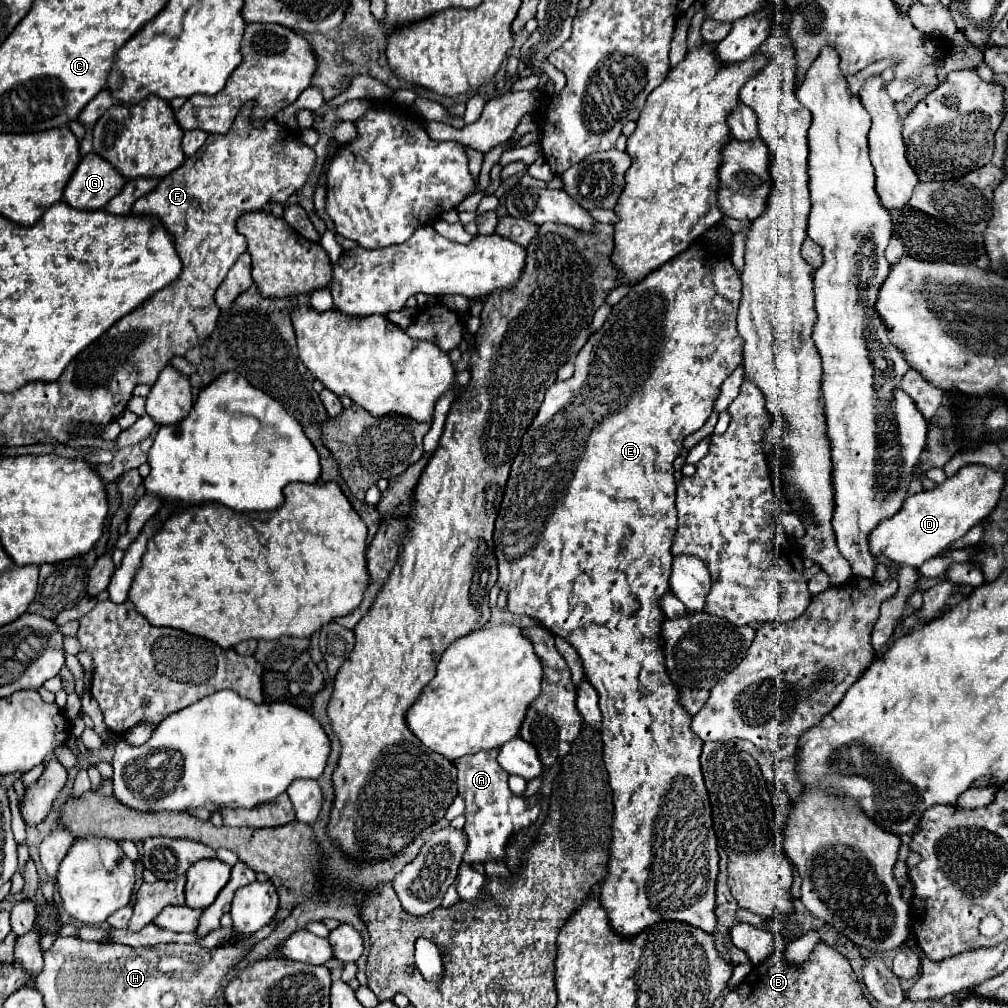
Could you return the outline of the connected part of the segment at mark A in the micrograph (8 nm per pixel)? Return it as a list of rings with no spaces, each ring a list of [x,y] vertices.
[[[498,750],[478,752],[478,754],[462,756],[454,762],[458,770],[458,794],[464,798],[464,804],[466,804],[464,832],[466,832],[468,844],[464,852],[464,862],[468,864],[504,860],[504,846],[512,836],[512,832],[530,826],[532,820],[536,820],[540,814],[538,796],[522,798],[510,792],[508,772],[498,766],[496,754]]]

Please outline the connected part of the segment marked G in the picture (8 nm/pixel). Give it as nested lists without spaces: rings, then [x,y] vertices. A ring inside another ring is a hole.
[[[98,154],[82,156],[62,200],[78,210],[102,210],[124,186],[124,178]]]

